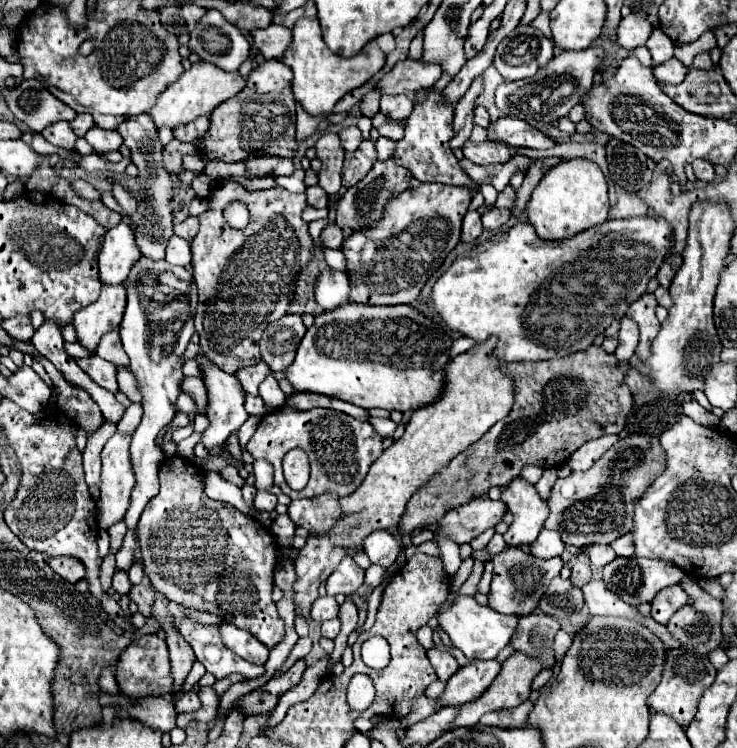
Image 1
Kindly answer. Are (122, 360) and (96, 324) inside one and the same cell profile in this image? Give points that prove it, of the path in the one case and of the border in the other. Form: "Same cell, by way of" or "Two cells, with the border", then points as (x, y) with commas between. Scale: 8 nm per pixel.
Two cells, with the border (95, 355), (98, 344), (102, 339), (102, 336), (105, 336), (108, 332), (111, 332), (112, 330), (119, 329)

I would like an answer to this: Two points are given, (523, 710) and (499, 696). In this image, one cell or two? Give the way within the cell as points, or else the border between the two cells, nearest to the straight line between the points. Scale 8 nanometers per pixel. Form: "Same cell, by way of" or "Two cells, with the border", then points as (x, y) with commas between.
Two cells, with the border (479, 723), (480, 718), (488, 712), (515, 708), (528, 699)

